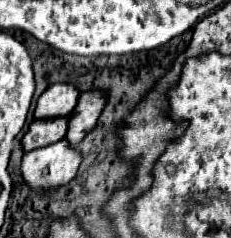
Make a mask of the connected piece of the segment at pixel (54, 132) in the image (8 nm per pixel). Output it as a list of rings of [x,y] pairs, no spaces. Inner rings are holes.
[[[54,117],[54,119],[36,119],[32,121],[28,133],[22,137],[24,151],[32,151],[36,147],[44,147],[56,143],[66,137],[68,117]]]

